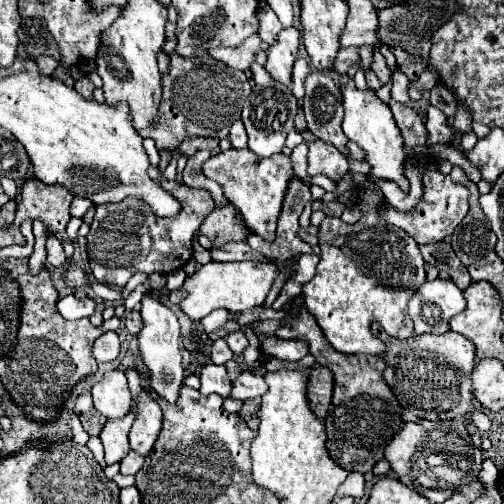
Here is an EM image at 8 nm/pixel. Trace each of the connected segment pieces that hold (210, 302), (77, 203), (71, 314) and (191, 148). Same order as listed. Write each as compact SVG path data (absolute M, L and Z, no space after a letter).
M266 260L228 262L228 264L208 262L198 272L194 272L192 278L186 278L184 288L188 290L188 296L180 302L180 308L192 320L202 320L206 314L210 314L216 308L228 308L234 314L252 310L252 308L264 304L278 274L280 274L280 268L276 266L276 262L266 262Z
M76 196L76 198L72 200L70 214L72 214L72 216L76 216L76 218L82 218L82 216L92 208L92 206L94 206L92 202L88 202L88 200L84 200L84 198L78 198L78 196Z
M68 294L64 298L58 300L56 304L58 312L66 318L66 320L80 320L80 318L88 318L94 312L94 300L86 298L86 300L78 300L74 294Z
M188 136L182 144L180 144L180 152L184 156L194 156L198 150L214 150L218 148L218 140L216 138L198 138L198 136Z

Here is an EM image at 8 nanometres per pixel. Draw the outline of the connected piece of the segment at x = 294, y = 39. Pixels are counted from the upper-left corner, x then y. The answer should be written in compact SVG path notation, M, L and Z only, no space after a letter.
M286 28L280 32L278 44L274 44L266 52L268 54L266 70L280 84L290 86L290 82L292 82L292 66L298 56L298 46L300 46L300 32L296 28Z

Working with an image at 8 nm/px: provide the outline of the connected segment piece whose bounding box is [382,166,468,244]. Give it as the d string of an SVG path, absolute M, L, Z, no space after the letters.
M428 166L424 172L424 196L416 208L410 212L398 212L390 204L384 204L382 208L384 220L390 224L406 230L418 244L432 244L440 242L446 236L454 232L454 228L464 220L468 212L468 190L464 186L458 186L450 180L450 176L442 176L436 166Z

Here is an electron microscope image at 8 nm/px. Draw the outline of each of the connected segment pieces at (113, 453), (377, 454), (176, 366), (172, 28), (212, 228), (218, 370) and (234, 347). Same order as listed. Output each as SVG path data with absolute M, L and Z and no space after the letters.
M130 410L124 418L118 420L108 420L100 432L100 440L104 444L104 460L106 464L114 464L120 462L128 452L130 452L130 444L128 444L128 432L132 428L132 422L136 414Z
M302 306L298 318L288 318L284 326L276 332L278 338L292 338L292 340L306 340L310 354L316 358L320 366L326 366L332 370L336 386L334 386L334 398L332 408L328 416L324 418L326 434L328 434L328 452L334 462L338 462L348 472L370 472L378 460L384 458L384 448L388 440L400 430L402 410L400 402L384 384L382 372L386 368L384 358L380 356L366 356L366 354L342 354L336 352L328 340L324 338L320 326L316 324L314 316L306 312Z
M148 290L144 294L140 312L142 312L144 328L142 328L142 332L136 338L138 338L140 354L142 354L144 364L148 368L148 376L150 376L152 388L160 396L164 396L170 404L174 404L174 400L178 396L178 388L180 388L180 384L184 380L184 368L180 364L182 354L180 354L180 348L178 348L180 346L180 322L176 318L176 314L160 300L156 290Z
M170 5L167 10L166 38L176 40L176 9L173 5Z
M230 202L214 208L202 222L200 232L212 240L212 246L222 246L230 240L246 240L248 236L248 228L240 212L236 212Z
M208 364L202 368L200 372L200 380L202 380L202 386L200 386L200 392L204 396L208 394L218 394L222 398L228 398L230 390L232 390L232 382L228 378L228 372L224 366L216 366L216 364Z
M242 332L228 334L228 336L226 336L226 342L228 342L230 350L234 352L234 356L242 356L242 352L244 352L246 346L248 346L248 340L246 340L246 336L244 336Z

